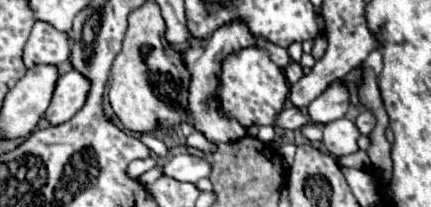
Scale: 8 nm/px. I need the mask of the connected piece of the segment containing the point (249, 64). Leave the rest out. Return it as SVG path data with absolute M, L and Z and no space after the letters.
M246 48L224 60L220 98L224 100L224 110L230 116L234 116L242 126L248 128L252 124L260 126L272 124L276 114L284 106L286 96L288 96L288 84L284 72L270 60L266 50Z

